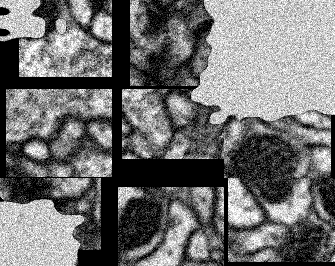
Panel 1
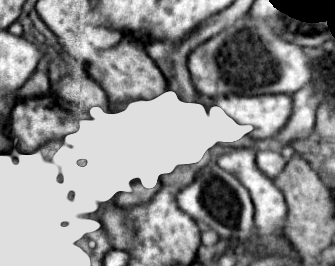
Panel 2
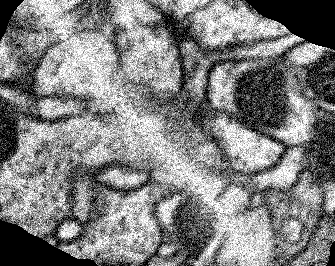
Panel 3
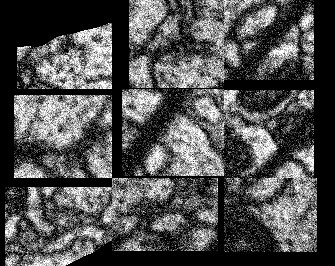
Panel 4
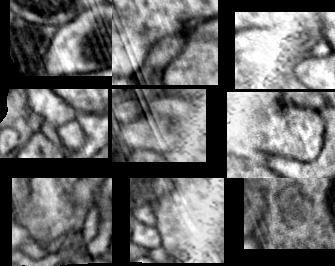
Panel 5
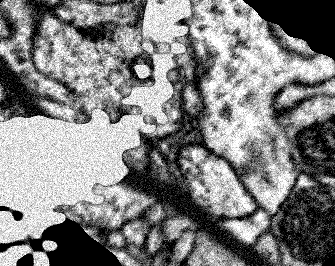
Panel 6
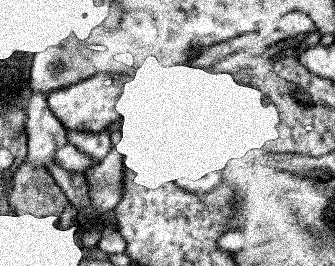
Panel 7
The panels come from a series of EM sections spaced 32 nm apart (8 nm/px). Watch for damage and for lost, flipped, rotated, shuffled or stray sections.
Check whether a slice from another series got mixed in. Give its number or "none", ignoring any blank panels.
none

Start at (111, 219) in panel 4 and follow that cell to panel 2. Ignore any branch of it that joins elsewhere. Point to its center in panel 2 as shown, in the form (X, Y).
(331, 256)

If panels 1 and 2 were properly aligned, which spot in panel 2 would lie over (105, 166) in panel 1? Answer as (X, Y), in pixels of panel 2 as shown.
(164, 209)

